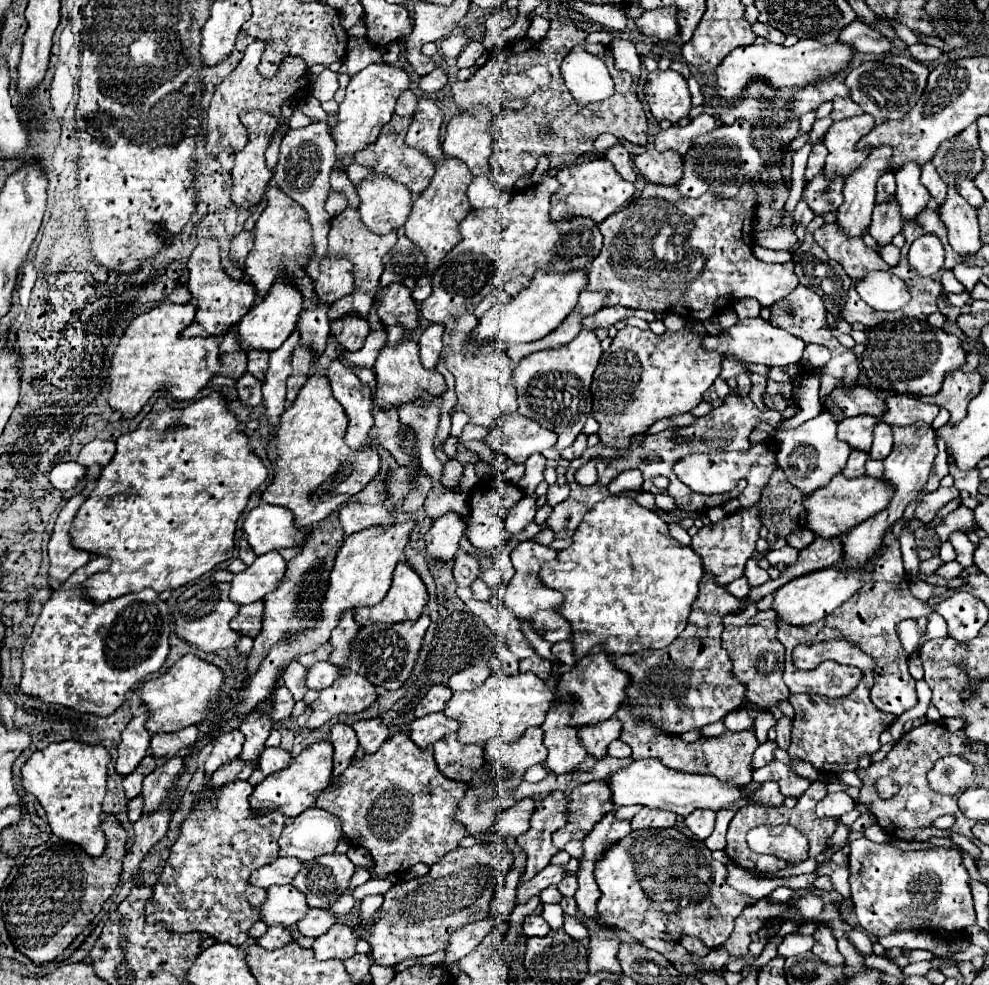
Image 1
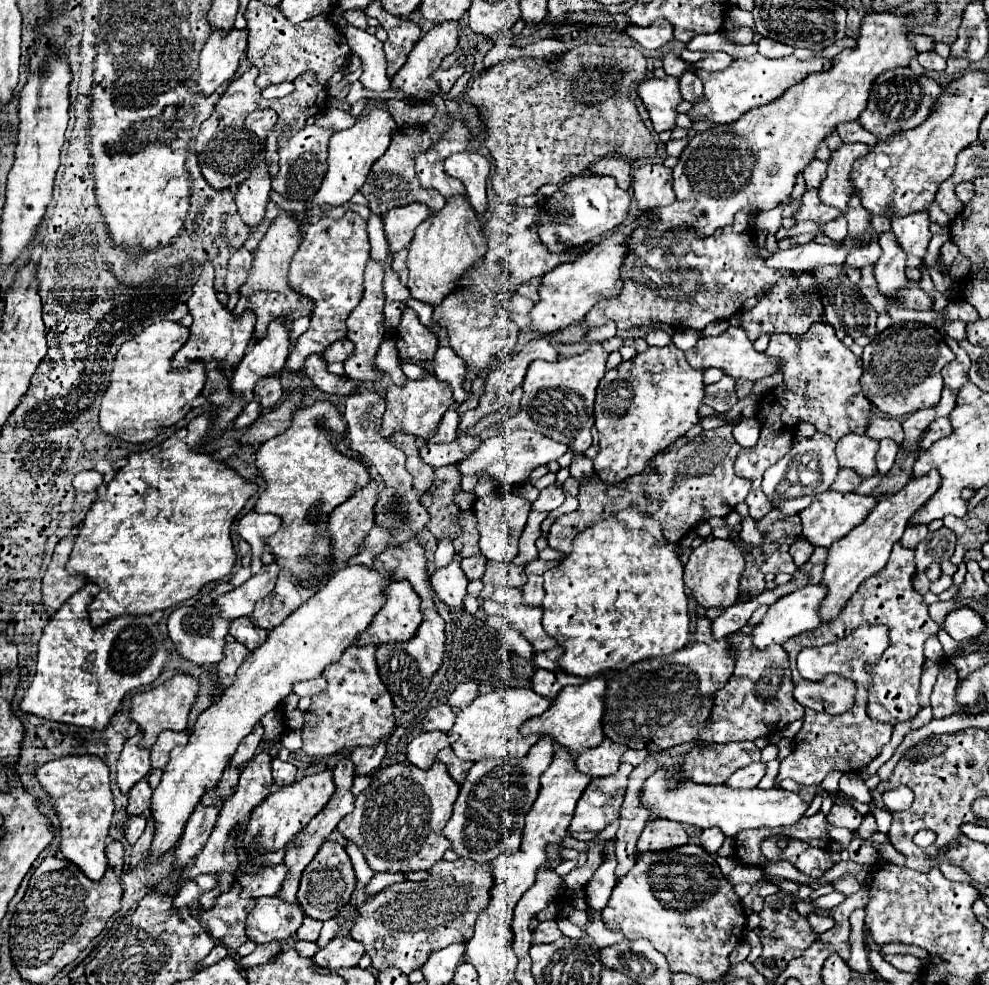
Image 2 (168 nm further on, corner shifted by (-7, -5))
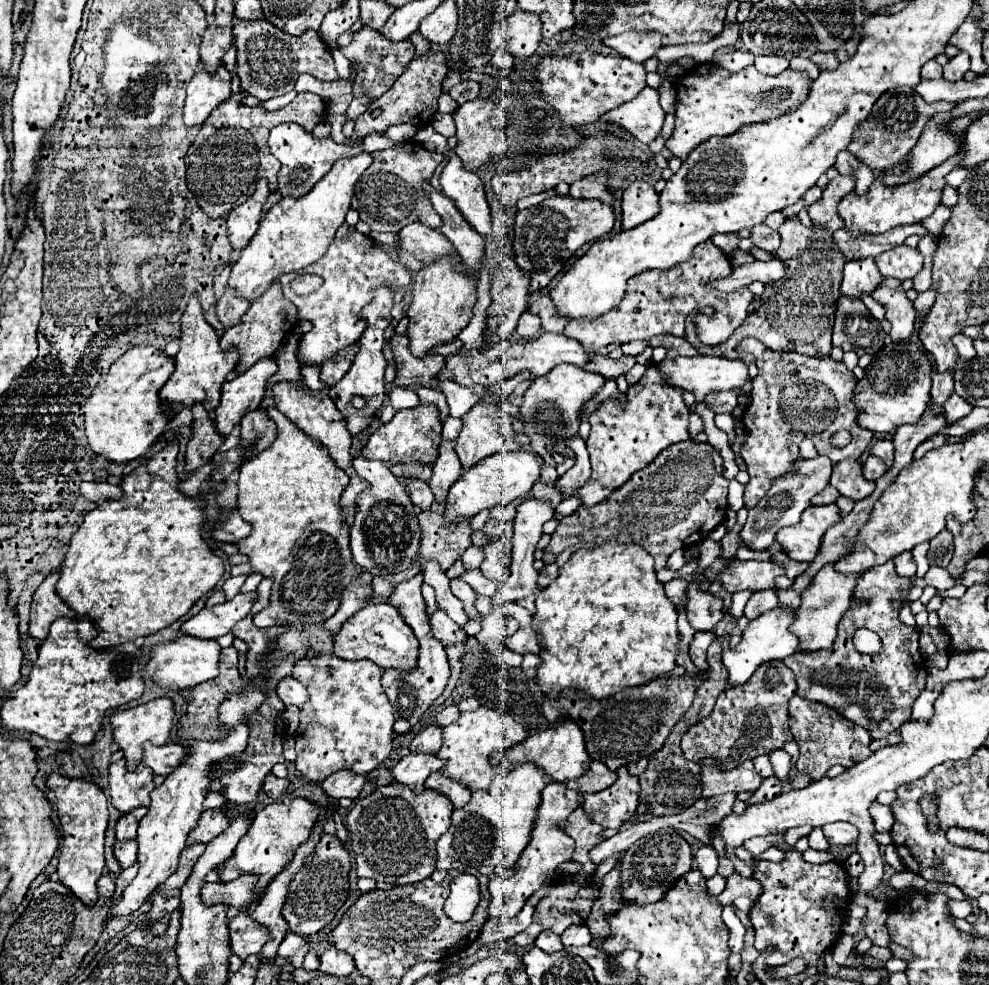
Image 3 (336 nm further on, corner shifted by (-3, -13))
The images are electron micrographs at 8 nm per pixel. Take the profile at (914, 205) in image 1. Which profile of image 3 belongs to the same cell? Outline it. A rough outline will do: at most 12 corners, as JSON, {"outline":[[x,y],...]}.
{"outline":[[897,246],[875,258],[885,278],[913,280],[923,268],[917,248]]}

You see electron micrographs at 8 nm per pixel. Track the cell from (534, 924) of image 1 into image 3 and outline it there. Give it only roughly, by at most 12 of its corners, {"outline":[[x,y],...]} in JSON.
{"outline":[[545,930],[537,936],[535,946],[545,952],[563,950],[561,938]]}

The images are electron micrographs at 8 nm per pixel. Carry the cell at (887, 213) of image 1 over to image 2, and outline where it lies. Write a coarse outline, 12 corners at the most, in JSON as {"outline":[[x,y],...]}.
{"outline":[[891,232],[879,238],[875,280],[895,296],[907,282],[907,254]]}

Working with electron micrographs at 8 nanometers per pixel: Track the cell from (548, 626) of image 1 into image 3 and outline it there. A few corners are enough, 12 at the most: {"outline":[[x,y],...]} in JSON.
{"outline":[[515,608],[521,626],[507,638],[507,648],[519,654],[539,654],[531,614]]}

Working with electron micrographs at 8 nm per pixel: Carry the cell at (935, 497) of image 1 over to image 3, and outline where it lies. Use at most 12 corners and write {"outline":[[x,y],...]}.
{"outline":[[911,552],[899,554],[895,570],[899,576],[913,578],[917,566]]}

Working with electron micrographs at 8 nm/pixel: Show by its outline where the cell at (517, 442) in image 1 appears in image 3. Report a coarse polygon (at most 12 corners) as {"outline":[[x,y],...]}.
{"outline":[[517,450],[463,470],[443,524],[511,504],[539,480],[543,458]]}

